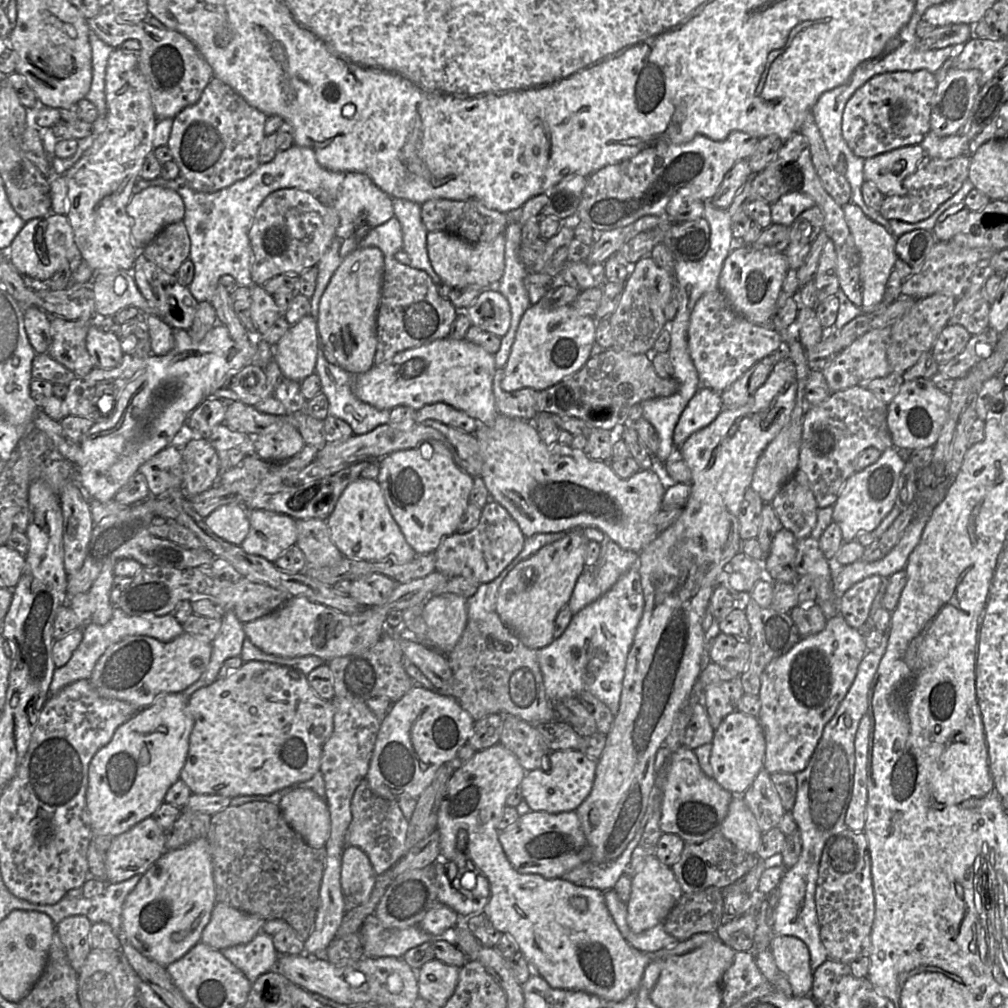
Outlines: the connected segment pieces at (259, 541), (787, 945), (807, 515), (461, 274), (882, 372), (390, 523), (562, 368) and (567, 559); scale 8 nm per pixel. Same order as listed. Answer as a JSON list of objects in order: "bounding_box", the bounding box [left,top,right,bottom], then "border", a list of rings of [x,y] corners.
[{"bounding_box":[240,509,296,563],"border":[[[264,509],[247,510],[247,513],[250,529],[240,545],[245,552],[274,563],[283,552],[296,544],[296,519]]]},{"bounding_box":[769,935,813,997],"border":[[[773,935],[769,948],[780,974],[787,978],[792,987],[792,997],[810,996],[813,972],[807,946],[793,936]]]},{"bounding_box":[770,470,818,540],"border":[[[797,470],[781,487],[770,504],[782,527],[792,532],[797,540],[802,540],[810,536],[817,522],[818,506],[803,472]]]},{"bounding_box":[427,231,505,288],"border":[[[446,231],[427,232],[427,252],[431,266],[451,288],[479,285],[488,288],[498,282],[505,269],[505,232],[488,243],[471,243]]]},{"bounding_box":[821,327,892,393],"border":[[[890,327],[870,329],[857,338],[848,347],[842,349],[821,371],[831,393],[843,391],[853,386],[866,385],[872,379],[886,377],[892,368],[887,358],[887,345],[890,339]]]},{"bounding_box":[326,477,418,564],"border":[[[359,477],[348,484],[326,522],[332,541],[345,557],[402,564],[418,555],[394,520],[376,479]]]},{"bounding_box":[501,305,596,392],"border":[[[531,305],[518,325],[511,352],[504,366],[501,387],[506,392],[523,388],[545,390],[579,371],[591,358],[596,318],[579,314],[571,305],[545,309]]]},{"bounding_box":[496,529,588,648],"border":[[[582,529],[568,531],[561,539],[518,563],[502,581],[497,594],[496,612],[526,647],[544,648],[555,639],[555,619],[559,611],[567,606],[574,586],[586,568],[588,543]]]}]

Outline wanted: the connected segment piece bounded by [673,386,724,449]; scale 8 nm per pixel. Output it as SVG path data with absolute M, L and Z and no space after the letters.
M701 386L680 415L673 433L673 442L679 448L694 432L711 424L722 411L719 392Z

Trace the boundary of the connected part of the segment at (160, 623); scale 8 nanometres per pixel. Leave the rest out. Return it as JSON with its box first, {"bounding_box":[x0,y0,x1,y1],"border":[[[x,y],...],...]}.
{"bounding_box":[49,605,185,698],"border":[[[113,605],[111,619],[104,625],[89,622],[83,627],[83,638],[66,665],[56,668],[49,687],[49,698],[59,693],[68,685],[81,680],[89,679],[96,663],[104,652],[112,645],[128,636],[144,635],[156,638],[161,642],[169,642],[185,631],[182,624],[173,613],[163,616],[133,616],[125,613],[119,606]]]}

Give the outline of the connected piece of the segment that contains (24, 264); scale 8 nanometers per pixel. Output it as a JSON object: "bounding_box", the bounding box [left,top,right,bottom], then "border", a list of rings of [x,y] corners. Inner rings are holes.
{"bounding_box":[7,213,83,282],"border":[[[55,213],[27,221],[9,247],[7,258],[23,277],[41,282],[49,282],[60,269],[70,268],[73,272],[83,261],[67,215]],[[60,234],[65,236],[64,245],[57,243]]]}

